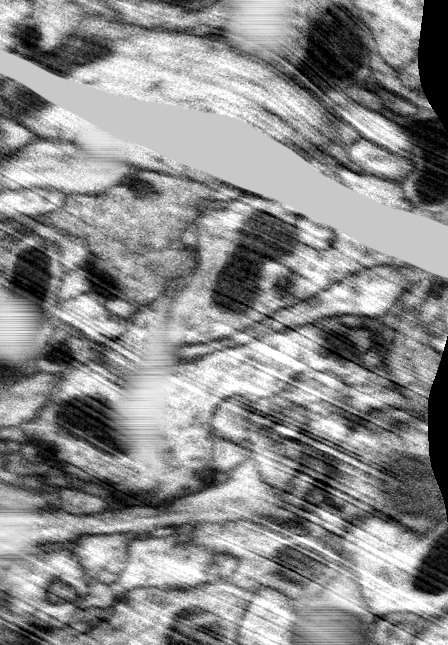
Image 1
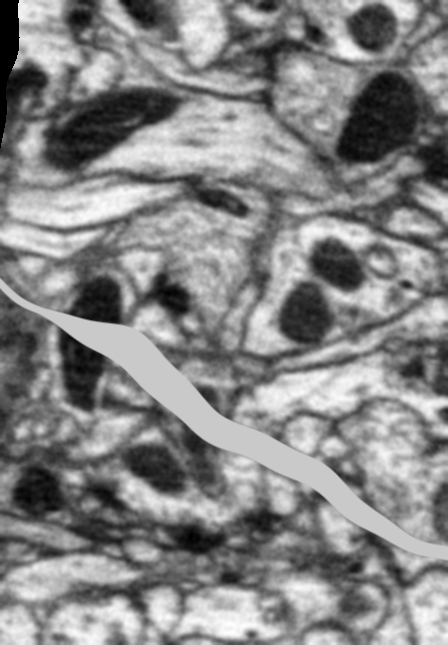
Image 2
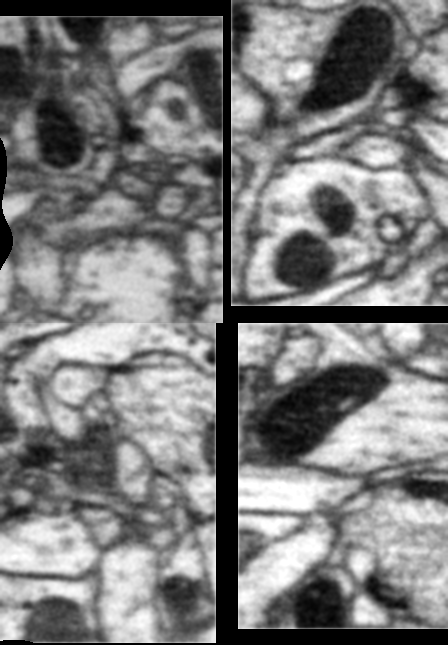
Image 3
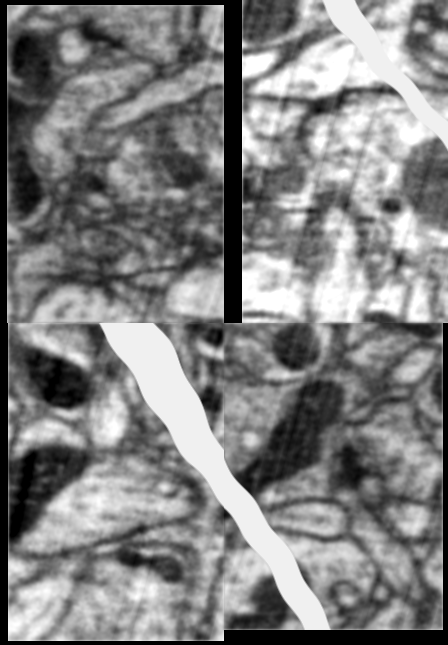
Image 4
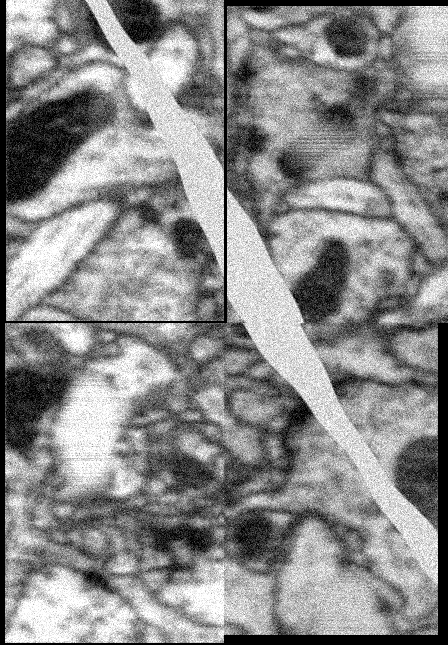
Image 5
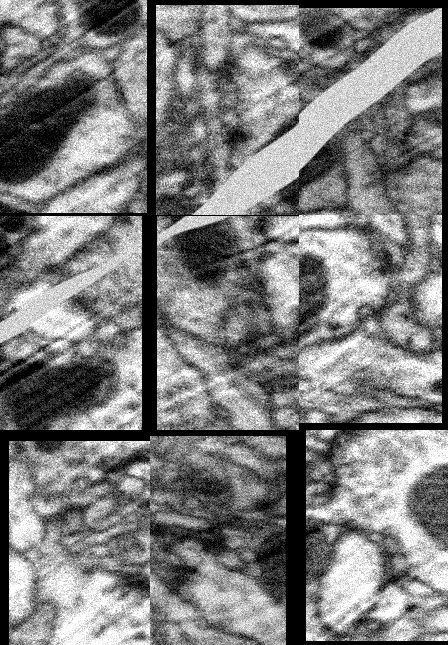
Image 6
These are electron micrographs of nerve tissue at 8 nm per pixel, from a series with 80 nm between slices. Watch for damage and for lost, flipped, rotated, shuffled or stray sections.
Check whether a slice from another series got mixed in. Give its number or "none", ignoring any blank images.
none

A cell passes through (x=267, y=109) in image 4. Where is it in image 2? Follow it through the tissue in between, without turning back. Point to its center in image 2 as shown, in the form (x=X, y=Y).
(x=304, y=434)

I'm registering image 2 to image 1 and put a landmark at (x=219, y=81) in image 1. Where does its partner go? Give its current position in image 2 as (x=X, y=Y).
(x=269, y=149)

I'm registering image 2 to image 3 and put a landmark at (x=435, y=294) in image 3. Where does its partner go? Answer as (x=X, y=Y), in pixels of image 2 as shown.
(x=433, y=366)

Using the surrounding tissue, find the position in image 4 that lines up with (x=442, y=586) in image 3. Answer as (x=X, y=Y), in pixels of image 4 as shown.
(x=161, y=23)

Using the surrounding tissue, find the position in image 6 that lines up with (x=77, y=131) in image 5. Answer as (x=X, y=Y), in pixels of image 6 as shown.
(x=77, y=112)

